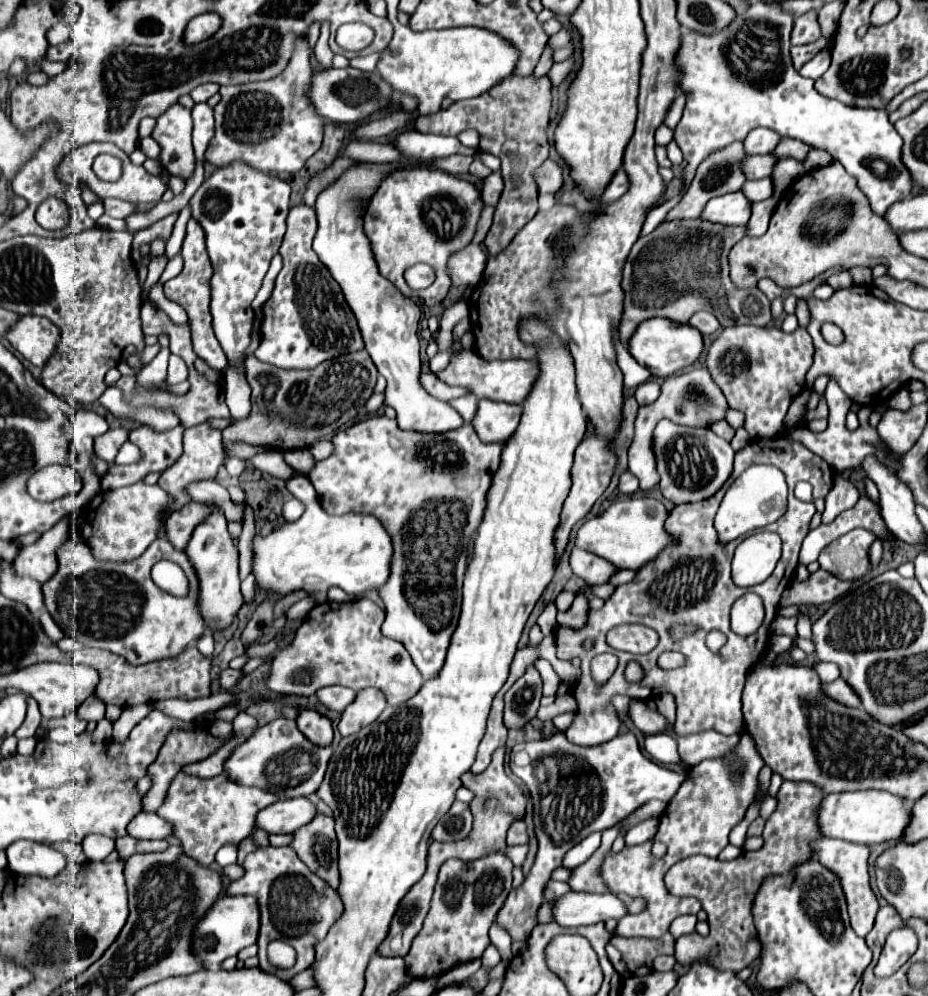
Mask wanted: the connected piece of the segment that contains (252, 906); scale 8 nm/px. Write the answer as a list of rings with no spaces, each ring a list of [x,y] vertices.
[[[226,895],[218,899],[214,911],[202,919],[198,925],[198,935],[194,935],[194,953],[202,959],[206,969],[220,969],[220,963],[232,955],[238,955],[244,947],[258,941],[260,931],[260,907],[258,899],[252,895]]]

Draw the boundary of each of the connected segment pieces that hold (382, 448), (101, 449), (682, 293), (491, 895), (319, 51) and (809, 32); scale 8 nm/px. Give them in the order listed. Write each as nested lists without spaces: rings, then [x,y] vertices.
[[[372,415],[338,431],[332,437],[332,445],[332,455],[318,461],[308,473],[308,479],[312,481],[318,501],[326,513],[344,515],[350,511],[362,511],[374,513],[384,521],[384,527],[394,539],[394,559],[390,583],[386,583],[380,591],[386,605],[382,633],[400,641],[422,677],[432,679],[444,665],[446,649],[460,617],[468,541],[482,521],[486,493],[492,487],[492,477],[498,471],[502,447],[506,443],[480,441],[472,425],[462,425],[454,431],[438,435],[416,435],[412,431],[402,431],[396,421],[386,415]]]
[[[110,429],[108,433],[100,435],[94,439],[94,449],[96,455],[108,463],[114,463],[116,455],[118,455],[118,447],[126,441],[128,431],[126,429]]]
[[[674,219],[660,223],[650,235],[640,237],[630,251],[622,279],[626,299],[620,341],[624,349],[628,349],[628,341],[636,327],[650,317],[688,323],[690,315],[696,311],[710,311],[720,321],[722,329],[738,323],[770,325],[770,299],[758,287],[740,289],[730,279],[728,253],[744,237],[744,231],[744,227],[728,227],[704,219]]]
[[[492,851],[490,855],[484,855],[484,857],[470,861],[470,863],[450,859],[442,865],[426,921],[424,921],[420,933],[414,937],[410,953],[404,957],[408,975],[414,975],[416,979],[418,977],[422,979],[422,977],[432,977],[432,975],[442,975],[442,973],[446,973],[448,969],[452,969],[460,963],[482,957],[484,949],[490,945],[488,929],[490,929],[492,921],[496,919],[498,911],[502,909],[502,905],[504,905],[504,901],[506,901],[506,897],[512,889],[512,869],[514,869],[514,865],[512,865],[510,857],[504,855],[502,851]]]
[[[322,23],[322,29],[320,29],[320,39],[318,39],[316,49],[314,49],[314,55],[316,55],[318,63],[322,65],[322,69],[332,67],[332,57],[334,57],[332,49],[328,47],[328,35],[330,35],[330,31],[328,31],[328,29],[330,29],[330,25],[328,25],[328,23]]]
[[[814,9],[794,19],[792,45],[808,45],[808,43],[818,41],[820,37],[822,37],[822,29],[818,23],[818,13]]]

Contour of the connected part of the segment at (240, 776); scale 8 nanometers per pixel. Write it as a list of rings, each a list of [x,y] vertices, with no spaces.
[[[274,719],[268,725],[260,727],[260,731],[256,731],[244,745],[236,747],[224,769],[230,773],[230,779],[236,779],[236,783],[262,787],[292,799],[308,797],[318,789],[324,779],[330,757],[332,749],[312,745],[298,731],[294,719]]]

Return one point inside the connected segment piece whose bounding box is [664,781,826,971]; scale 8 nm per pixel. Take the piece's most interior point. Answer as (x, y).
(727, 890)

